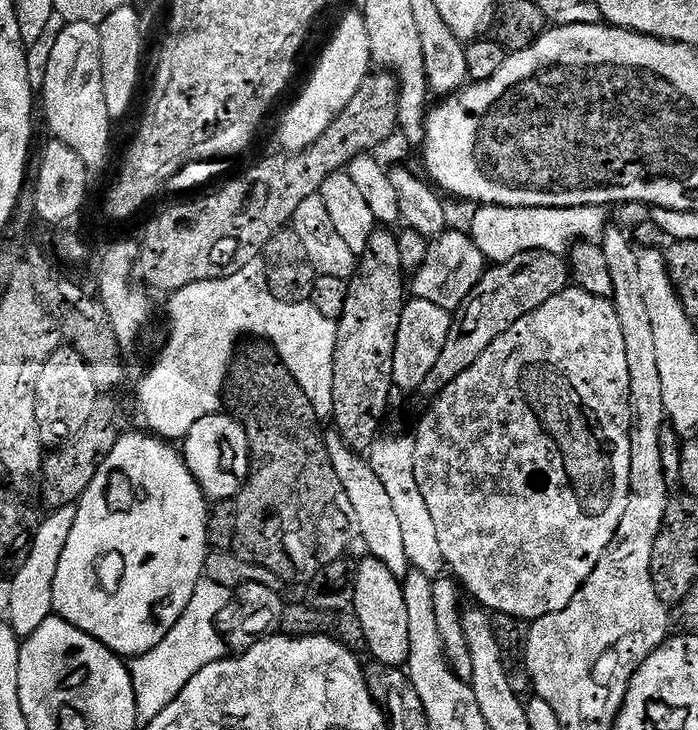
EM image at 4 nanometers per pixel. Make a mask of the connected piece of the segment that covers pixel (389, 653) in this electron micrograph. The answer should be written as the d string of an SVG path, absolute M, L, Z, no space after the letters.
M365 555L365 560L354 568L354 602L351 611L356 613L358 622L362 622L362 634L366 645L366 652L372 655L371 659L377 664L404 668L410 658L410 621L406 615L406 598L402 580L390 572L385 563L378 558Z

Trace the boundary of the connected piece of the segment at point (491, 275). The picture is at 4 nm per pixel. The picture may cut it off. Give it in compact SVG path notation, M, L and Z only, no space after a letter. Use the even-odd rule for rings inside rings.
M530 250L510 258L504 264L492 264L478 286L474 286L464 305L456 309L450 334L446 334L446 346L442 346L442 354L426 378L423 395L428 395L428 398L439 396L443 388L454 382L454 378L470 370L470 366L474 366L474 362L478 362L478 358L482 358L482 354L486 354L491 344L502 338L514 322L550 302L550 298L564 291L569 284L570 265L567 259L546 250Z

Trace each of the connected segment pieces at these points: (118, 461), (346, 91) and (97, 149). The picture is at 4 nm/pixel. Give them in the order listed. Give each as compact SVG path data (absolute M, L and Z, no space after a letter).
M132 432L121 435L120 441L110 450L106 462L94 474L94 482L84 492L83 498L75 505L76 517L74 518L74 530L70 530L70 538L66 538L66 550L62 550L62 559L58 562L58 574L54 574L54 602L52 610L55 615L61 616L66 622L70 622L78 630L90 634L98 642L102 642L108 649L121 658L135 658L154 650L166 634L182 618L186 606L190 606L190 598L194 598L194 586L205 575L204 563L210 551L208 545L208 507L209 501L204 491L198 486L194 474L190 474L188 467L184 465L183 455L176 452L171 443L155 435L143 436L140 432Z
M359 11L348 12L340 20L332 41L324 48L308 85L300 92L300 97L288 108L284 121L280 124L280 144L285 153L306 150L322 134L326 134L326 126L346 110L350 98L358 94L358 86L370 75L373 67L370 38L366 30L366 22Z
M65 23L62 34L58 34L58 42L54 42L50 66L46 66L42 99L51 135L70 146L89 170L102 167L108 160L108 147L112 144L114 118L106 110L106 90L102 86L102 38L97 25Z

